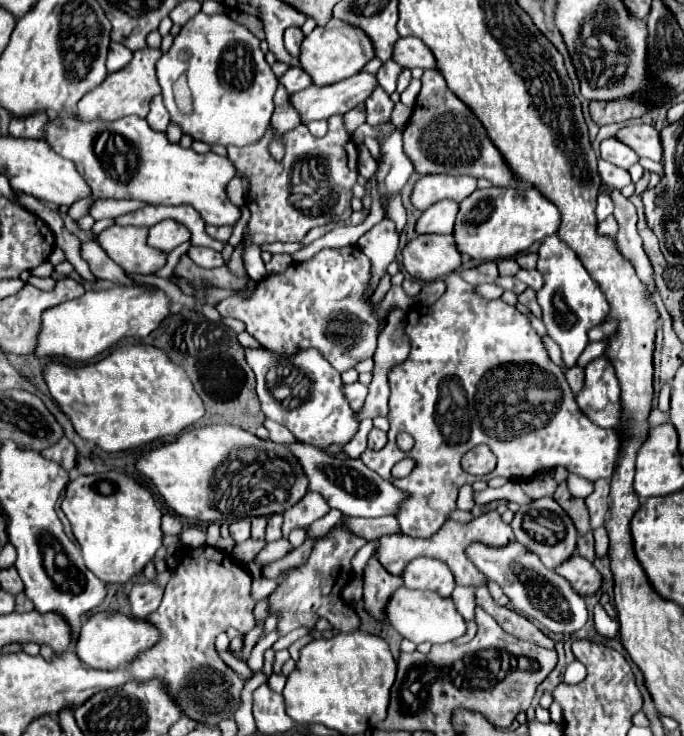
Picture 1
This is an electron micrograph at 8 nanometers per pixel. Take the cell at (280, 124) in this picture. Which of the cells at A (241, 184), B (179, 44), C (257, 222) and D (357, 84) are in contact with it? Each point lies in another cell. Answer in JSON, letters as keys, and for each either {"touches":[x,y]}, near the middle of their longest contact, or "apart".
{"A":"apart","B":{"touches":[273,105]},"C":{"touches":[283,143]},"D":{"touches":[295,108]}}

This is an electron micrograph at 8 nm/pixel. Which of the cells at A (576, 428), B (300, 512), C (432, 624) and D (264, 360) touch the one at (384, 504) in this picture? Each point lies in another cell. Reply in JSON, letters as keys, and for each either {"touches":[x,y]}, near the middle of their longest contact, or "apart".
{"A":{"touches":[388,481]},"B":{"touches":[322,497]},"C":"apart","D":{"touches":[310,443]}}

